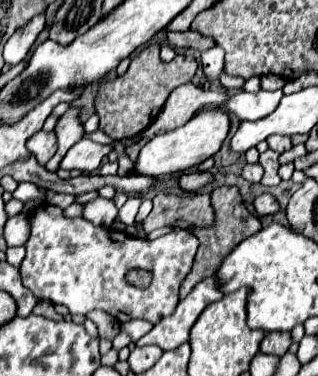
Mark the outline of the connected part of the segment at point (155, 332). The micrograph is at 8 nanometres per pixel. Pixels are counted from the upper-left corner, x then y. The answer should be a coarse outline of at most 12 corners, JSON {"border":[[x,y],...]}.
{"border":[[211,278],[199,282],[171,316],[135,346],[163,352],[189,340],[189,330],[209,304],[221,298]]}

